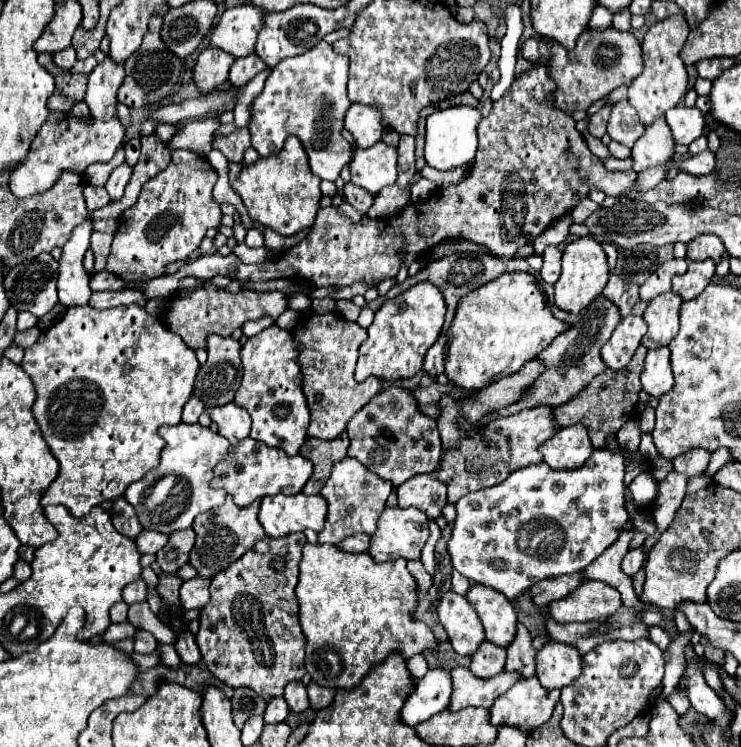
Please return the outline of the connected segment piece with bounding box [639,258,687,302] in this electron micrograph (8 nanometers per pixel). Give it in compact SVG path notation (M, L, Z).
M683 258L667 260L639 288L639 298L645 300L645 302L649 302L649 300L653 300L659 294L669 292L671 290L671 278L677 276L677 274L685 274L685 272L687 272L687 260L683 260Z

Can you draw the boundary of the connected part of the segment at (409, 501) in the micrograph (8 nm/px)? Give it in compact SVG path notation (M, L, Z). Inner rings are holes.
M417 474L397 488L399 508L419 508L429 518L437 518L447 502L447 486L431 474Z

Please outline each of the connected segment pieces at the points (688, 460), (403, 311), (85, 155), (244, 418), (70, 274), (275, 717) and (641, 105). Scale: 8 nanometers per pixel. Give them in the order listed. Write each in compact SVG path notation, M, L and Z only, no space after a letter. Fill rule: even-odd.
M695 448L695 450L689 450L681 456L677 456L673 460L673 464L675 464L677 472L693 478L693 476L699 476L707 468L709 458L711 458L711 452L707 454L707 450L703 450L703 448Z
M419 282L397 298L387 300L375 312L375 320L367 330L369 336L359 348L355 380L363 382L369 376L381 380L401 380L415 376L423 366L427 350L437 342L441 334L445 312L447 306L443 294L431 282Z
M65 116L59 122L47 120L37 132L35 140L31 142L27 160L11 172L9 188L19 198L43 194L59 180L59 174L63 174L65 170L83 174L89 164L109 162L115 150L119 148L121 140L123 140L123 126L117 118L113 118L111 122L95 122L75 116Z
M235 402L211 408L209 416L219 426L219 434L225 436L233 446L249 436L251 416L247 410L239 408Z
M85 220L83 226L77 226L73 230L67 246L63 246L63 256L59 260L59 302L63 306L89 302L89 276L83 270L83 256L89 250L89 238L91 224Z
M283 696L279 698L271 698L269 704L267 704L267 710L265 710L265 724L279 724L279 722L285 722L289 714L289 706L285 702Z
M683 14L669 16L655 26L651 26L643 38L643 72L631 82L629 86L629 102L637 110L637 116L643 124L651 124L657 116L663 116L669 108L677 106L685 92L687 92L687 70L683 60L679 58L679 50L683 48L683 42L687 40L689 26L683 18Z

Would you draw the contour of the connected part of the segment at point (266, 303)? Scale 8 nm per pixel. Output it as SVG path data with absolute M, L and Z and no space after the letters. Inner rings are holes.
M203 282L199 288L195 288L189 294L169 296L163 314L163 324L167 324L171 332L179 334L191 350L197 350L197 348L207 348L209 334L231 336L233 330L243 326L247 320L257 320L263 316L279 318L285 310L287 310L287 298L283 292L255 292L243 288L241 292L231 294L225 288L219 288L211 282Z

